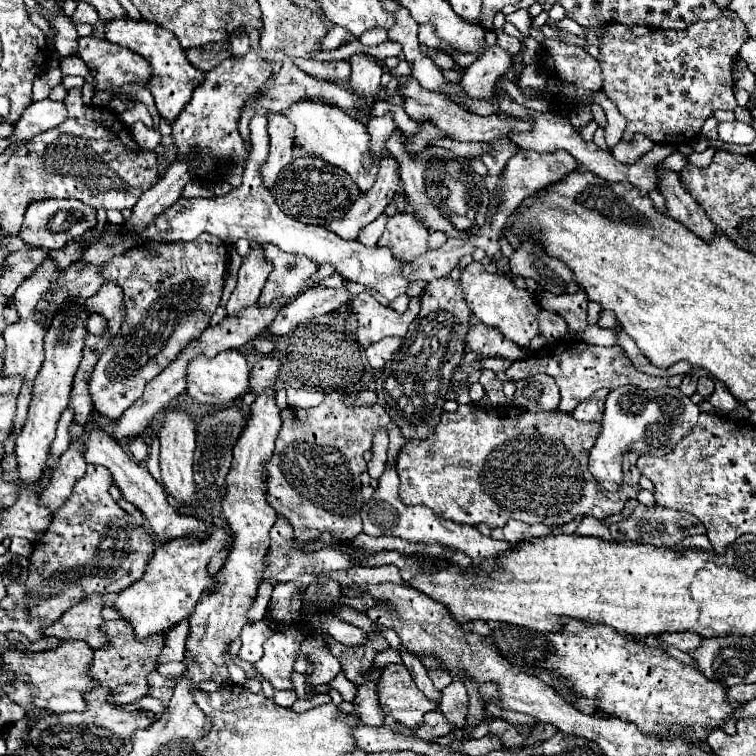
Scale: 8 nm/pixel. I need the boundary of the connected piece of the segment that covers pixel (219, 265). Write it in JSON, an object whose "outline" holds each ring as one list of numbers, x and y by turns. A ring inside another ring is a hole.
{"outline":[[203,233,193,243,143,243,121,257,113,257,103,267,107,281,117,281,125,291,125,321,119,335,109,343,105,353,99,357,95,371,91,373,89,393,93,397,95,409,107,419,115,421,129,409,145,391,145,385,155,379,175,357,177,353,209,325,215,309,219,307,223,293,223,275,227,265,227,247,221,239]]}

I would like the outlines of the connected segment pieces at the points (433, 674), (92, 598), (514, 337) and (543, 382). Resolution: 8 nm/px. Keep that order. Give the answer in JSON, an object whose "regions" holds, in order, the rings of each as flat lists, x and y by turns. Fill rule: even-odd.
{"regions":[[[431,669,429,676,431,681,433,681,433,685,435,685,439,691,443,691,443,689,453,681,453,679,449,677,449,673,443,671,443,669]],[[93,593,79,605,65,611,59,621,55,621,51,627,45,629,45,633,65,639,65,641,83,639,89,643,89,647,101,649,101,647,105,647,105,643,109,643,109,635,105,635,105,631,101,631,103,607,105,607,103,595]],[[473,261,463,269,461,283,469,309,479,321,499,329,507,339,511,339,519,347,527,347,529,341,539,335,539,327,535,321,535,313,539,311,537,301,533,301,533,297,527,291,517,289,505,275,489,273,479,261]],[[533,375,515,383,515,405,523,411,553,411,559,405,559,387,549,375]]]}

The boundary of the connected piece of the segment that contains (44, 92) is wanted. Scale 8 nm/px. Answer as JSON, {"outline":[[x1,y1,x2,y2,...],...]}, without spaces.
{"outline":[[49,68,41,75,37,75,33,83,33,99,47,99,51,90,62,82,63,75,59,68]]}

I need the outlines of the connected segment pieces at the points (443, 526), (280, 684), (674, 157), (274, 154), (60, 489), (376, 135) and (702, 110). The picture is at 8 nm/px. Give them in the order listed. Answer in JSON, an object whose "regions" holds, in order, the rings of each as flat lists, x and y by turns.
{"regions":[[[387,465,381,479,379,479,379,489,373,493,373,497,363,505,361,509,361,519,363,519,363,533,371,535,371,537,379,537,379,535,393,535,393,537,401,537,407,539,411,543,441,543,449,549,455,551,463,551,465,555,473,557,475,561,481,559,497,559,507,551,513,551,517,547,517,543,509,543,509,541,499,541,493,537,485,537,483,533,477,531,477,527,471,525,459,525,453,521,445,521,443,517,435,515,429,507,411,507,401,503,399,495,399,477,395,473,395,467]],[[287,627,283,631,273,633,265,643,265,655,255,663,257,671,265,675,275,689,293,689,293,663,295,653,299,651,303,641,303,633,295,627]],[[673,153,663,161,666,170,681,172,683,167,687,165,687,156,682,153]],[[269,113,269,159,261,167,261,177,267,187,271,187,279,171,293,161,293,125,283,113]],[[75,439,69,445,69,449,61,455,59,467,51,475,45,491,39,493,39,501,45,507,49,507,51,511,57,511,67,501,67,495,73,491,73,485,77,483,77,479,81,479,85,475,87,463,85,463,83,453,85,453,83,439]],[[391,115,383,117,371,117,367,123,367,131,371,135,371,157,379,155,385,147,385,139,395,131,395,121]],[[731,9,719,19,691,23,685,31,653,31,651,35,637,37,629,33,629,27,611,23,603,27,601,37,601,69,603,69,603,91,617,105,619,113,627,119,623,141,631,141,633,135,641,133,653,143,691,143,701,133,705,119,717,109,735,109,733,97,733,75,731,65,737,57,739,47,747,39,745,25]]]}

